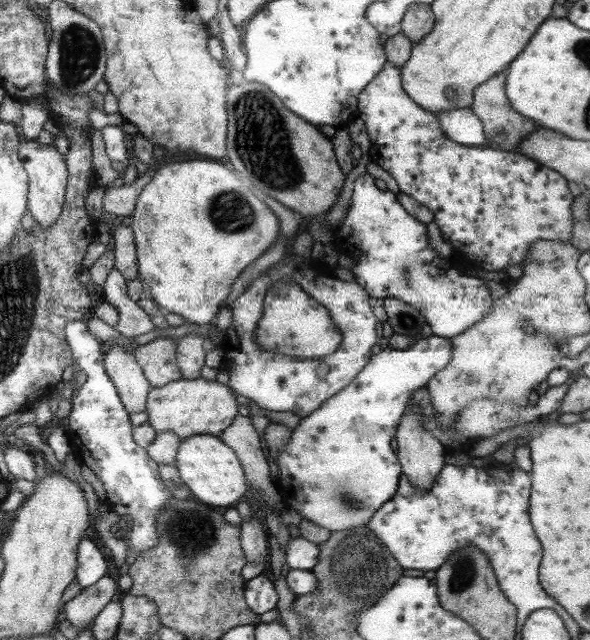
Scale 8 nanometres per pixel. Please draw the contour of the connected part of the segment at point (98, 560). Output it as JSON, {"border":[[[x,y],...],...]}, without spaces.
{"border":[[[90,538],[80,540],[78,562],[79,568],[76,571],[76,579],[80,588],[88,588],[96,584],[106,574],[108,566],[104,554],[99,550],[100,543]]]}

